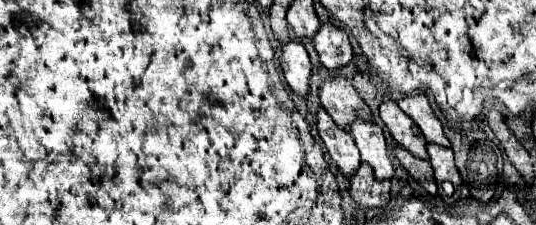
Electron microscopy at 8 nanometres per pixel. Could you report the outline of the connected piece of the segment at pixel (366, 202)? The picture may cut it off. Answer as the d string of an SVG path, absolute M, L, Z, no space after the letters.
M361 164L357 174L349 182L349 194L359 206L365 208L385 206L389 202L389 180L377 182L377 178L373 178L373 170Z

